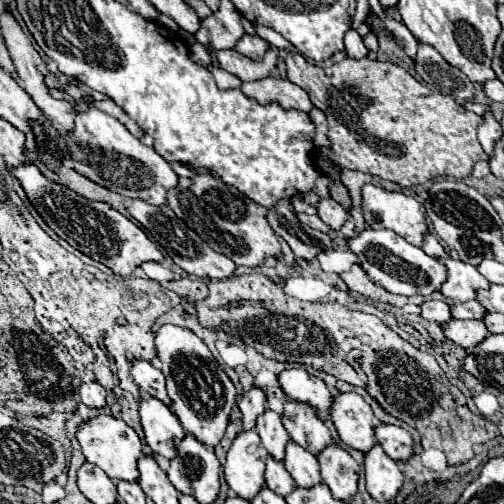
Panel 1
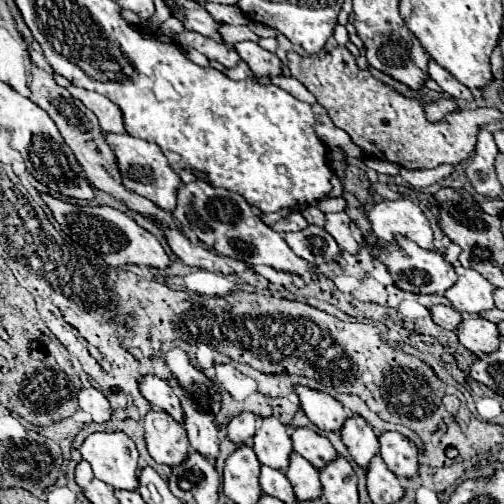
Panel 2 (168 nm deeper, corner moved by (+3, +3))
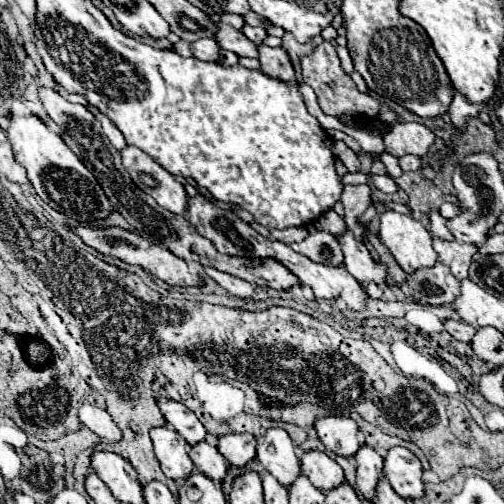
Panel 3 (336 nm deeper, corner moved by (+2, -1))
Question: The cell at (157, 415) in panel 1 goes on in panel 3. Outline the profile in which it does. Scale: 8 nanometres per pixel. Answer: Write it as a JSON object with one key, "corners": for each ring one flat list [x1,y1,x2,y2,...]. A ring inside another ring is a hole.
{"corners":[[161,426,151,430,155,456,161,462,161,470,171,480,185,480,193,472,193,462,187,456,185,440,175,432,173,426]]}

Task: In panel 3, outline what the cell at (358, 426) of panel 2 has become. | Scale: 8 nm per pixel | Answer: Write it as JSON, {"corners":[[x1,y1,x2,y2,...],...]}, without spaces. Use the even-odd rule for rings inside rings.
{"corners":[[367,444,361,446,355,458,357,458,357,488,367,500,373,502,377,482,383,476,383,458]]}

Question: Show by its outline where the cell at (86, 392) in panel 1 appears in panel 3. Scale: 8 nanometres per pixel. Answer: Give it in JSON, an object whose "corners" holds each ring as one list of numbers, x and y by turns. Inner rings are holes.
{"corners":[[83,404,79,408,79,420,83,426,87,426,99,438,103,438,111,444,117,444,123,438,123,432,119,430,119,426,111,420,107,410,103,410,103,408,97,408,93,404]]}

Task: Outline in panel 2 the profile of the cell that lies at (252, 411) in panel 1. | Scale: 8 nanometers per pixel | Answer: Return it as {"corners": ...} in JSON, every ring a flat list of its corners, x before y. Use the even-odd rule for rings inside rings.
{"corners":[[252,412,234,416,232,422,228,424,228,438,234,444,244,444,246,440,250,440,254,436,254,424,256,424,256,416]]}

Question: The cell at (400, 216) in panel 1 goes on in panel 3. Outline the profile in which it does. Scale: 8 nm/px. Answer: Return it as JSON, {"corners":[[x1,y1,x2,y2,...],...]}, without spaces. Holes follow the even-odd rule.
{"corners":[[395,210,383,212,379,238,407,274,435,266,437,262,437,252,431,246,431,234,413,216,405,216]]}

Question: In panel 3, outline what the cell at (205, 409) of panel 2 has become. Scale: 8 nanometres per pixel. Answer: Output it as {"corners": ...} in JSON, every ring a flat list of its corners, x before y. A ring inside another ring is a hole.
{"corners":[[209,442,205,444,197,444,189,450,189,458,193,460,195,468,205,474,207,478,211,478,213,482,223,482,225,474,227,474,227,462,225,458,217,452,215,446,211,446]]}

